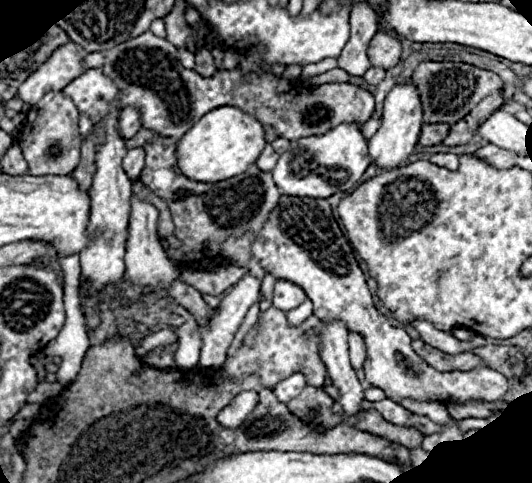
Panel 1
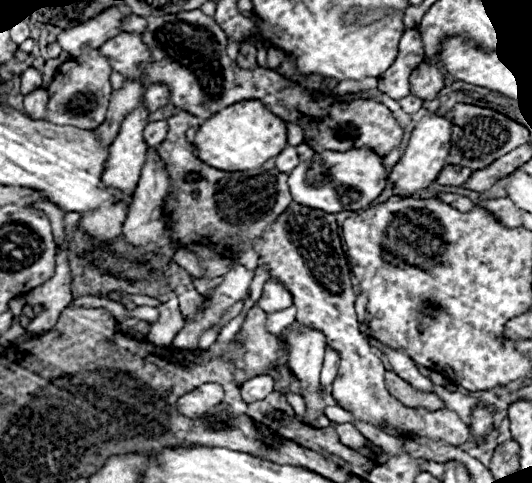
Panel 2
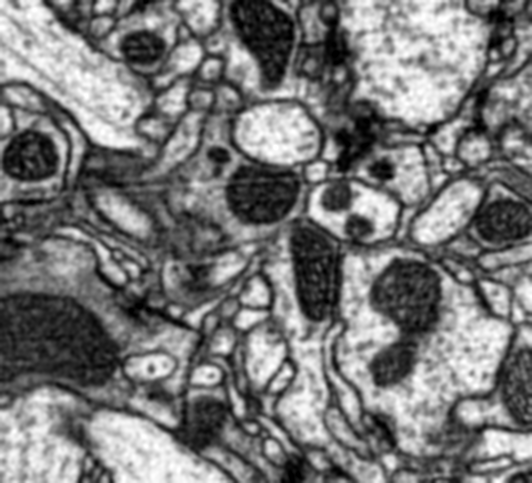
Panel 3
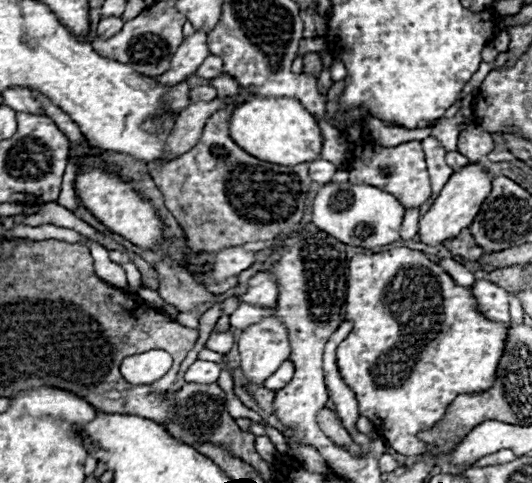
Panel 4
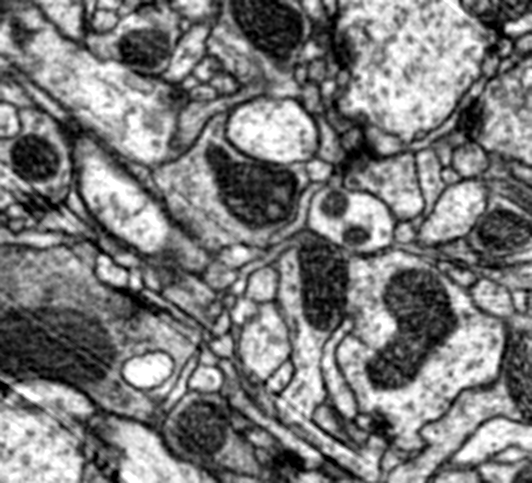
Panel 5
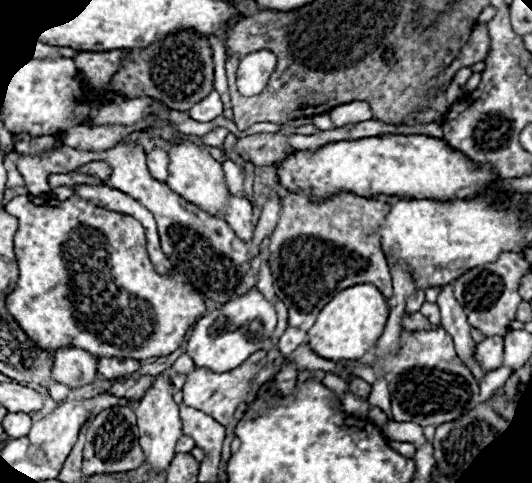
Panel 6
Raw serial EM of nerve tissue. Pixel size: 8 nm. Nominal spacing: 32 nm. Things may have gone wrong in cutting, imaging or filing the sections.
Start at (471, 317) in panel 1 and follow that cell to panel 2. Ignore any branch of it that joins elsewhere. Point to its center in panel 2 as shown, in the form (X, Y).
(441, 285)

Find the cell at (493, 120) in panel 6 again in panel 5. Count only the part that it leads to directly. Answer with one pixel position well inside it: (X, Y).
(38, 167)

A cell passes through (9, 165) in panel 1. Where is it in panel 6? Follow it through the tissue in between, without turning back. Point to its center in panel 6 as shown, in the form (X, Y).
(530, 287)

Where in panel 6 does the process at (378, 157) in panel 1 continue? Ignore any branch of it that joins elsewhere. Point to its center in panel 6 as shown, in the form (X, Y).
(158, 428)

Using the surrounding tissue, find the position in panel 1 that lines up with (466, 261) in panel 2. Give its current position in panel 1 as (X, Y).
(465, 215)

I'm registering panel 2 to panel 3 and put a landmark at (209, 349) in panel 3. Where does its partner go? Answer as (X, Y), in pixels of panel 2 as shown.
(251, 362)

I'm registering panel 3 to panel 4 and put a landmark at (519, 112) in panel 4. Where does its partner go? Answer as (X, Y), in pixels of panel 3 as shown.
(522, 117)

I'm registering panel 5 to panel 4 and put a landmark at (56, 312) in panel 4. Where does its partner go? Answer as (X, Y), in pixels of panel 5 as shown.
(55, 318)

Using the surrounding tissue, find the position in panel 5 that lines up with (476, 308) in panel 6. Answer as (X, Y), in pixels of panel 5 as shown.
(162, 40)

